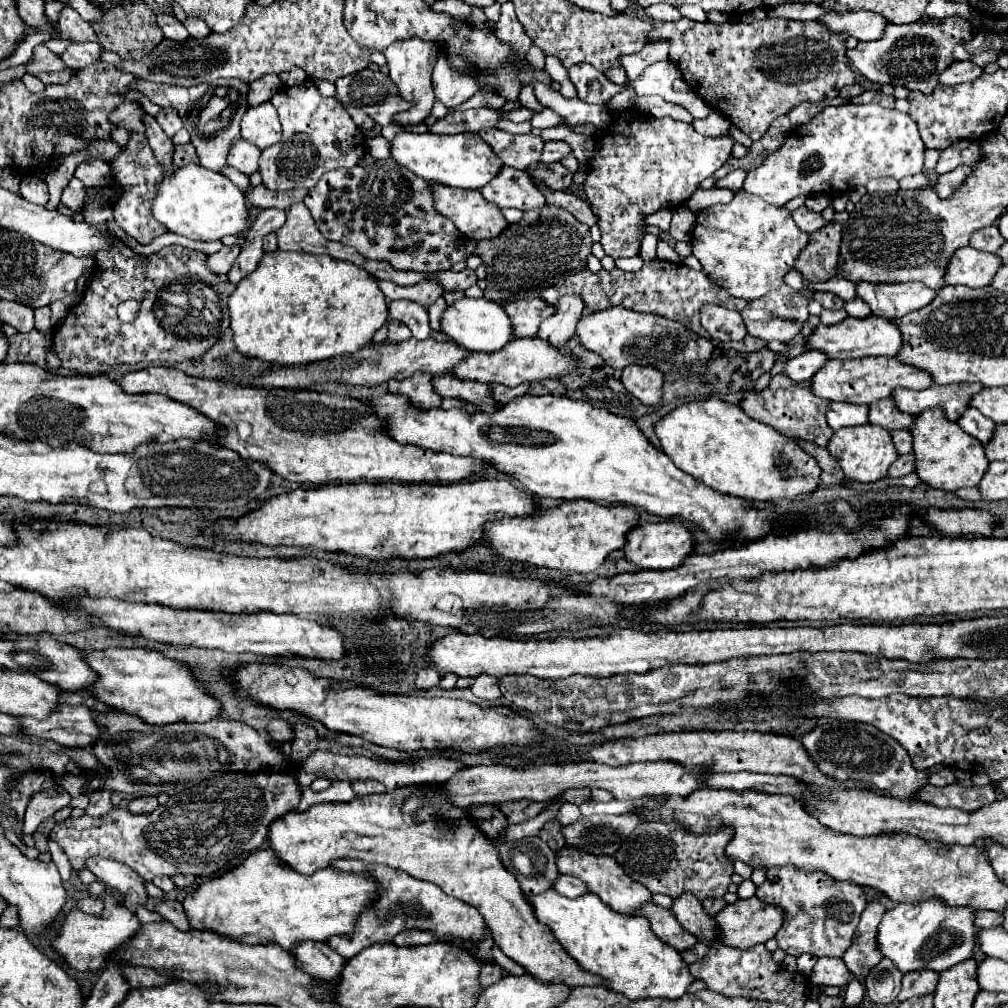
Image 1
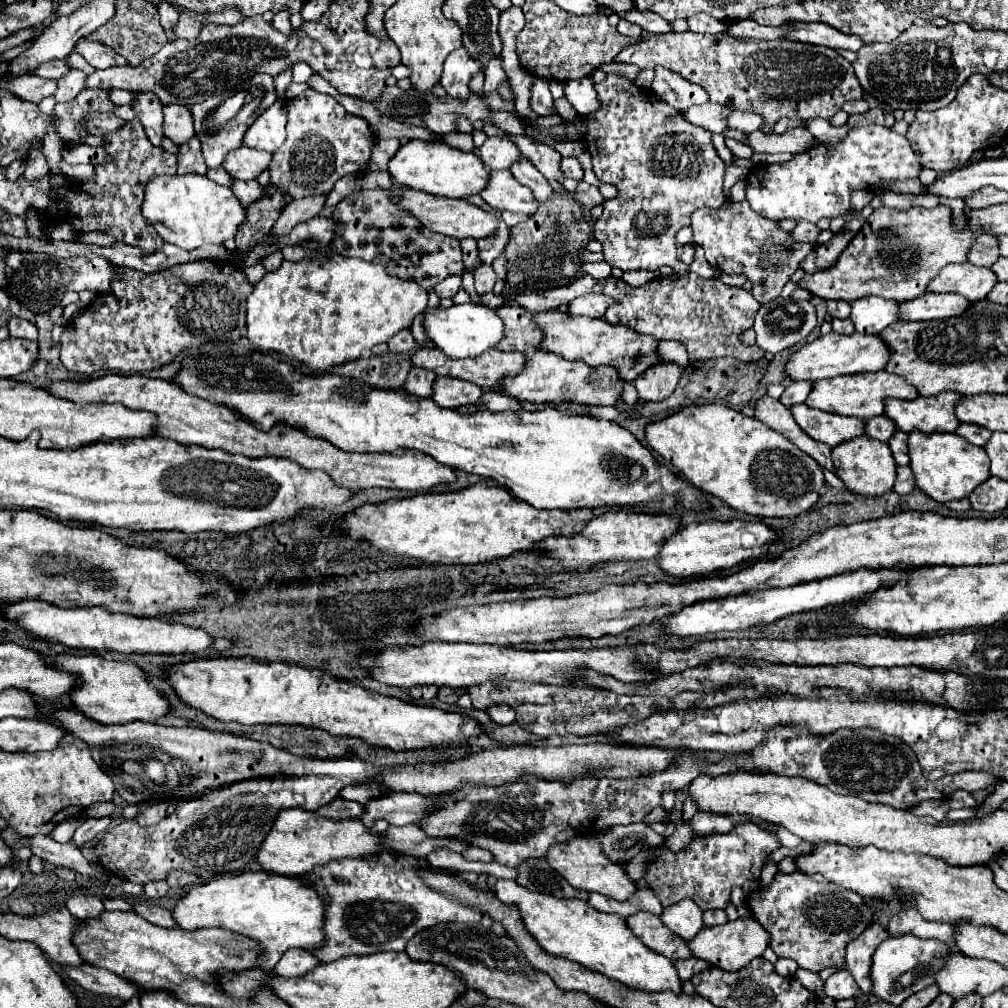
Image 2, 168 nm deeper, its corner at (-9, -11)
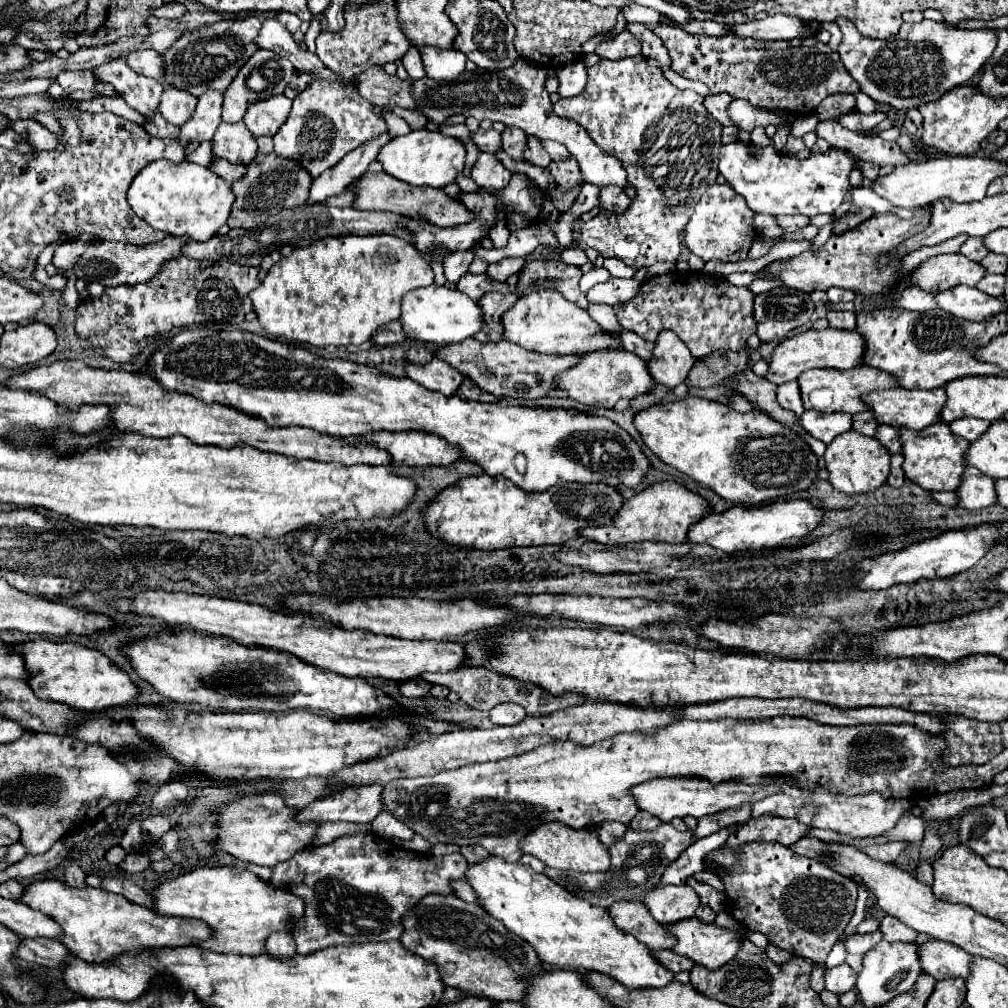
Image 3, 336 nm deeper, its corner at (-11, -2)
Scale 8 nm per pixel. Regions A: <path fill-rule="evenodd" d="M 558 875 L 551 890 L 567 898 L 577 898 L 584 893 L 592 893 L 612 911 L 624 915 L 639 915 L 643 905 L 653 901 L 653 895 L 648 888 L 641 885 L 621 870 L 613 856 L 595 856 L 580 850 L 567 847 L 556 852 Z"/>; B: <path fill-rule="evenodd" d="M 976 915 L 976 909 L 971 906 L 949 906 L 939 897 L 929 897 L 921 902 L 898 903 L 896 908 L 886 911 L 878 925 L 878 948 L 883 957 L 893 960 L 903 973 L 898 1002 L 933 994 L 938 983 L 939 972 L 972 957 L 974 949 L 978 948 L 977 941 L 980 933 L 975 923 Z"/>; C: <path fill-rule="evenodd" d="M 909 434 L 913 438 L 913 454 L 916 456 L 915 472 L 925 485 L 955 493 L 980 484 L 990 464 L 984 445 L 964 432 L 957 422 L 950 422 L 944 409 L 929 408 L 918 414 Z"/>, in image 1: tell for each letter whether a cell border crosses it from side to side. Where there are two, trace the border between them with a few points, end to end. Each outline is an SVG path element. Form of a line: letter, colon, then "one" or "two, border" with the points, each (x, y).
A: two, border (559, 873), (578, 877), (589, 892)
B: two, border (903, 973), (923, 968), (934, 969), (938, 973)
C: one

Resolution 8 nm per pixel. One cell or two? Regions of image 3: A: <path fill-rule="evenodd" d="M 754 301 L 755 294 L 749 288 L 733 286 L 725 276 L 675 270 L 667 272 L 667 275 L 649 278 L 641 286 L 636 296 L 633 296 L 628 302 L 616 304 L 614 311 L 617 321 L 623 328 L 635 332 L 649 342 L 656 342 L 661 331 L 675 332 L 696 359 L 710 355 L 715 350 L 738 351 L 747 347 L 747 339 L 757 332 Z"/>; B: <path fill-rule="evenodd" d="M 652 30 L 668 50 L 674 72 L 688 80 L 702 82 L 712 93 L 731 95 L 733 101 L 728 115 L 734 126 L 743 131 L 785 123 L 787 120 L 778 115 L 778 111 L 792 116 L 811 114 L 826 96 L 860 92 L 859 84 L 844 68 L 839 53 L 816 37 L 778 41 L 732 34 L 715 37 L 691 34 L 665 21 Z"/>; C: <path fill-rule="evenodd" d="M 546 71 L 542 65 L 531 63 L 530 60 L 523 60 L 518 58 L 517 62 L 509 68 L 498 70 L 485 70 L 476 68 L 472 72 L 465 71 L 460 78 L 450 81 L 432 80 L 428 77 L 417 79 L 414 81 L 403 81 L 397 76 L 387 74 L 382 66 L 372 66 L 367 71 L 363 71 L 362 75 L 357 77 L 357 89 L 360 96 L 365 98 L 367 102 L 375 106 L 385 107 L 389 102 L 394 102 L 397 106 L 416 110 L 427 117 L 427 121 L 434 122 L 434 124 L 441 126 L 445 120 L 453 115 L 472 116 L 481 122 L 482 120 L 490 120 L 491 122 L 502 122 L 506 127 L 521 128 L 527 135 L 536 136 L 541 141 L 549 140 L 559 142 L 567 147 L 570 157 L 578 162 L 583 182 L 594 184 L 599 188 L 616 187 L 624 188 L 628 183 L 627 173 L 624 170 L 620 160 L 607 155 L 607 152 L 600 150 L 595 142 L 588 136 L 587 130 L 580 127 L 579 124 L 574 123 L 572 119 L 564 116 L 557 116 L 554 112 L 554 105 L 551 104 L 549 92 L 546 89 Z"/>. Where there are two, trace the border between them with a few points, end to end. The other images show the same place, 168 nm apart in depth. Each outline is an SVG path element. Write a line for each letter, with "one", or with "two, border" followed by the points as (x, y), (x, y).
A: one
B: two, border (733, 99), (747, 99), (756, 107), (776, 112)
C: two, border (412, 81), (410, 95), (415, 101), (416, 109)

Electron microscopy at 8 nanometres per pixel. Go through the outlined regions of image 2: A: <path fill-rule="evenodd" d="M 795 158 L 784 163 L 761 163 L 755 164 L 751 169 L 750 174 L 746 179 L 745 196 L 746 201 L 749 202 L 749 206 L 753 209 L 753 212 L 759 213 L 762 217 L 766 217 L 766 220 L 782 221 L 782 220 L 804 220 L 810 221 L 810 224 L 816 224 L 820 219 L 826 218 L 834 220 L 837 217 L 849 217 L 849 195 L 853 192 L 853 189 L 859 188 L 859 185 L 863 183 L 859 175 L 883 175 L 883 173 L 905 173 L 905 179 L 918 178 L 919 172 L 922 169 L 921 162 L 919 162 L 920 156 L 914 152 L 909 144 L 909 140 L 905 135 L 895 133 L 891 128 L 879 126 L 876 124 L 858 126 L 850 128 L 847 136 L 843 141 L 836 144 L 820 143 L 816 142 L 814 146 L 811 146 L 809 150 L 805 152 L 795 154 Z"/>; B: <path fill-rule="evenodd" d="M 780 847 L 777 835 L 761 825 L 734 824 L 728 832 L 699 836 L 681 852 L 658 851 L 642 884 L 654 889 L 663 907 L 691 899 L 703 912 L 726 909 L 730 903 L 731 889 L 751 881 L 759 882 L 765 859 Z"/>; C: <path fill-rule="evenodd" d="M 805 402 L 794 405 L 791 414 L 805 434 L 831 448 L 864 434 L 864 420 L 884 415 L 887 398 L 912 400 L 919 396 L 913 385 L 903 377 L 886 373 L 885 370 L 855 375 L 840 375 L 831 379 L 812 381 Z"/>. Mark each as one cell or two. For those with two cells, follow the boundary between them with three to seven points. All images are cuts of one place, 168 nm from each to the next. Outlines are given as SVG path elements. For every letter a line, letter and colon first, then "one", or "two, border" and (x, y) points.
A: one
B: one
C: two, border (804, 404), (812, 409), (834, 412), (837, 415), (854, 416), (863, 420)

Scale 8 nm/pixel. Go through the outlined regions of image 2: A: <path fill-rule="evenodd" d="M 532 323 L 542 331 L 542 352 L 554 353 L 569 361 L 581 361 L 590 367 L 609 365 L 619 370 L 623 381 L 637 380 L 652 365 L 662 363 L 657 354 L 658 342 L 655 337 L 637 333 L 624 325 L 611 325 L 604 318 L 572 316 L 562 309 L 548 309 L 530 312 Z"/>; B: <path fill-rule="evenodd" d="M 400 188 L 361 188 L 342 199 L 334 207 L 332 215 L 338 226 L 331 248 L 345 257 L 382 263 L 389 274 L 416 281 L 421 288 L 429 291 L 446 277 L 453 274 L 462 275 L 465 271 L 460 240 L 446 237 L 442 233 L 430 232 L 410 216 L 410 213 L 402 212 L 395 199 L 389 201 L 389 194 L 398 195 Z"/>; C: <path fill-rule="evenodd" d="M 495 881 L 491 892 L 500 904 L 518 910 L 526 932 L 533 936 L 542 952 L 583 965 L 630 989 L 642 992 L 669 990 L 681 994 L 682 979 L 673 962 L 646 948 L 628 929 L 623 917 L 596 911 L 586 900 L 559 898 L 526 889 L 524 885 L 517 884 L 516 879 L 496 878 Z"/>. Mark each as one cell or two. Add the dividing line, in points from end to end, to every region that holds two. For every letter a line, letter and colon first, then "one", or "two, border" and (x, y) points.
A: one
B: one
C: one

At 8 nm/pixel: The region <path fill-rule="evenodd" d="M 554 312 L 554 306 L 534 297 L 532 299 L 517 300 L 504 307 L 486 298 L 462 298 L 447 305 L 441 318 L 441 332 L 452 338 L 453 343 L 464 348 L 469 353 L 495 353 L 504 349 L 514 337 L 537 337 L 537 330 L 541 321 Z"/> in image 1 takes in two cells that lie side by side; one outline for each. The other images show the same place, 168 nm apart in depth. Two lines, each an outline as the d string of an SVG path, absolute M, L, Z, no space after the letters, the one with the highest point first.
M462 298L447 305L441 318L441 332L452 338L453 343L464 348L469 353L495 353L504 349L515 337L512 320L506 314L504 307L486 298Z
M534 297L508 303L504 306L504 310L512 320L515 337L525 338L537 337L541 321L554 312L554 306L542 298Z

